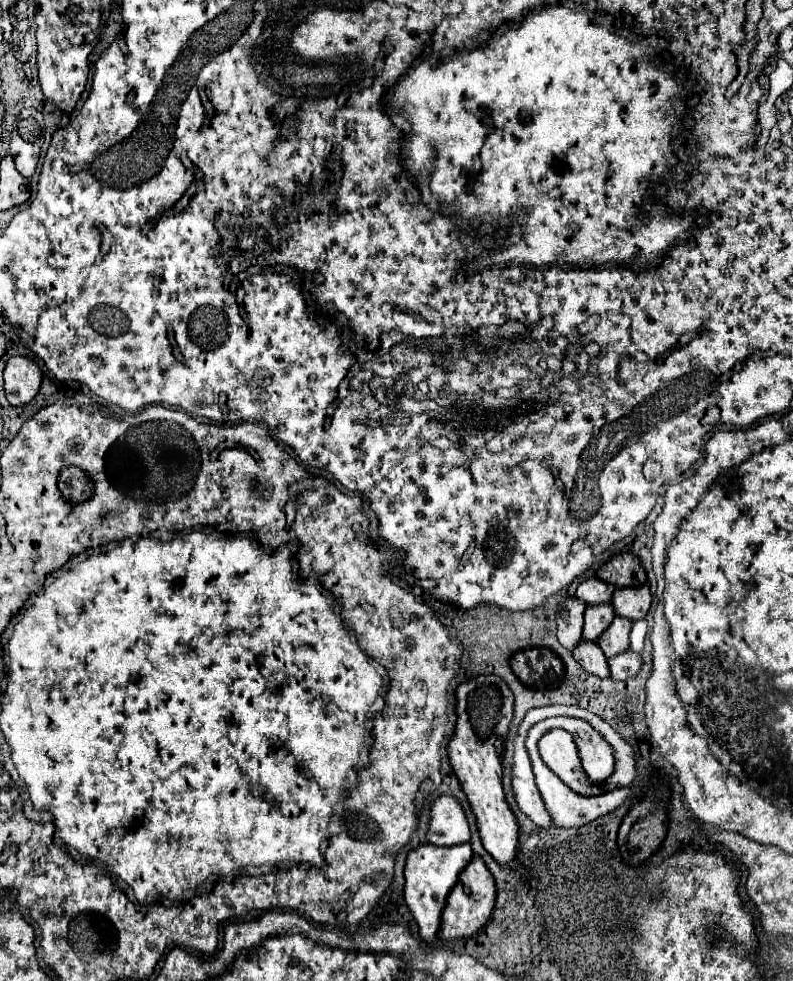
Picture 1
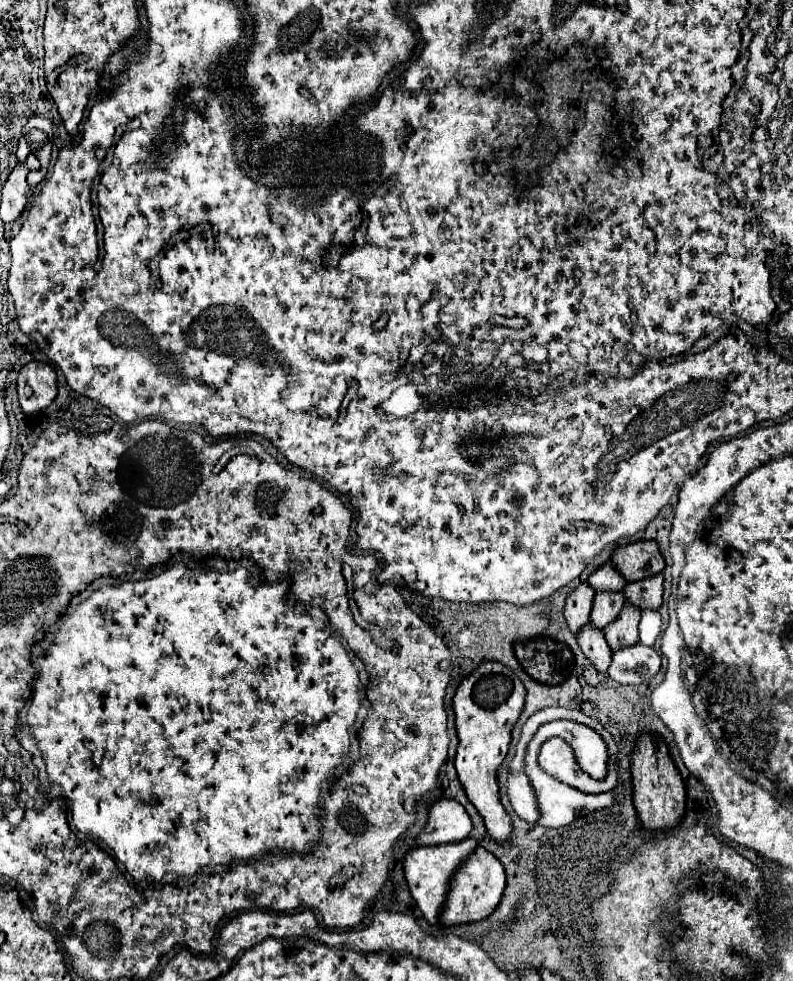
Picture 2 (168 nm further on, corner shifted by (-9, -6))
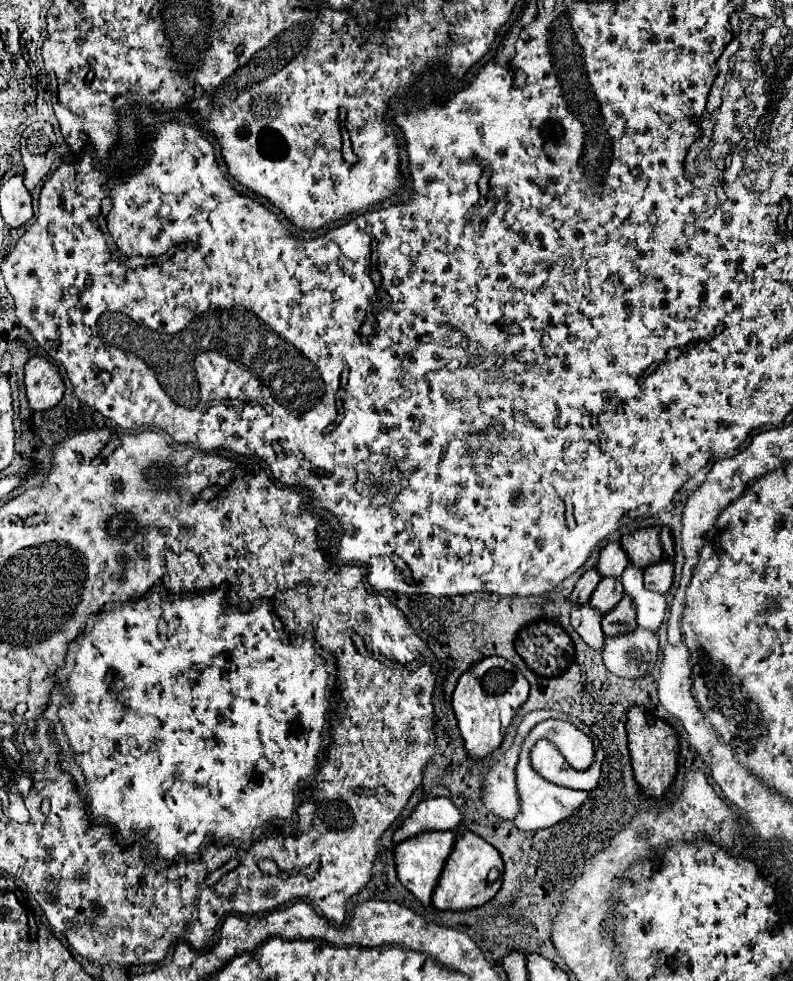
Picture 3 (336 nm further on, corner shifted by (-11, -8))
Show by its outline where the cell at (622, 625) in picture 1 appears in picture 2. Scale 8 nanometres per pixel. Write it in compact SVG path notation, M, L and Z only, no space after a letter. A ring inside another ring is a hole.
M626 603L616 623L610 623L604 629L604 637L610 649L618 651L620 647L632 647L634 643L638 643L638 623L640 623L640 609Z

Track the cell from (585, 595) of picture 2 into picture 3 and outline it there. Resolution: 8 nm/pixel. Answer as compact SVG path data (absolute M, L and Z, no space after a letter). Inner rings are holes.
M592 567L592 569L588 569L582 577L580 577L580 581L576 583L576 587L574 587L574 591L572 591L572 603L574 605L578 605L578 603L586 603L586 601L590 601L590 595L592 595L592 591L596 589L596 585L600 583L600 573L596 573L596 567Z

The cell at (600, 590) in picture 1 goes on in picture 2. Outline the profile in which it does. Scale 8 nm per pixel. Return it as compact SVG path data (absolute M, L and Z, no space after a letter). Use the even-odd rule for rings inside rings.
M604 563L598 571L590 575L588 585L594 587L594 591L622 591L626 579L622 579L622 575L610 563Z

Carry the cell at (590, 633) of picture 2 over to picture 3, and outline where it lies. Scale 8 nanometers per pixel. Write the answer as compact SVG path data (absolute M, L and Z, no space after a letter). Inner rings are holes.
M590 603L572 607L572 617L570 617L572 627L596 651L602 651L604 647L604 633L602 633L600 619L602 619L602 613L596 613L596 609L592 609Z

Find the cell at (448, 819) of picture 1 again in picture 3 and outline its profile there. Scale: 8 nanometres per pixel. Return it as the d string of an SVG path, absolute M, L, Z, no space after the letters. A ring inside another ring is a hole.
M448 797L424 799L414 813L396 829L392 841L400 843L426 831L454 831L462 825L462 815Z

